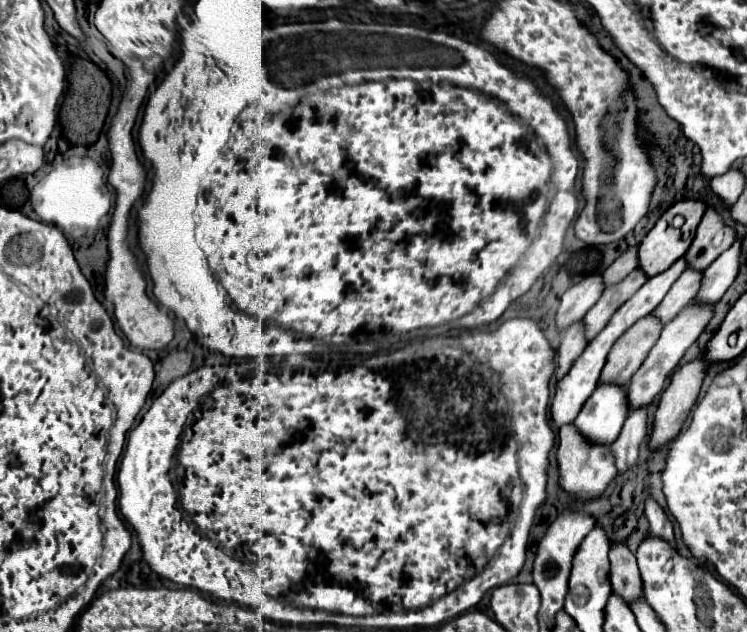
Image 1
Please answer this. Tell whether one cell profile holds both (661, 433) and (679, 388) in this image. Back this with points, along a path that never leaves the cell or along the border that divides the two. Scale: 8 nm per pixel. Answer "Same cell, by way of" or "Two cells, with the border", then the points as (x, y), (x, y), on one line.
Same cell, by way of (677, 412)

